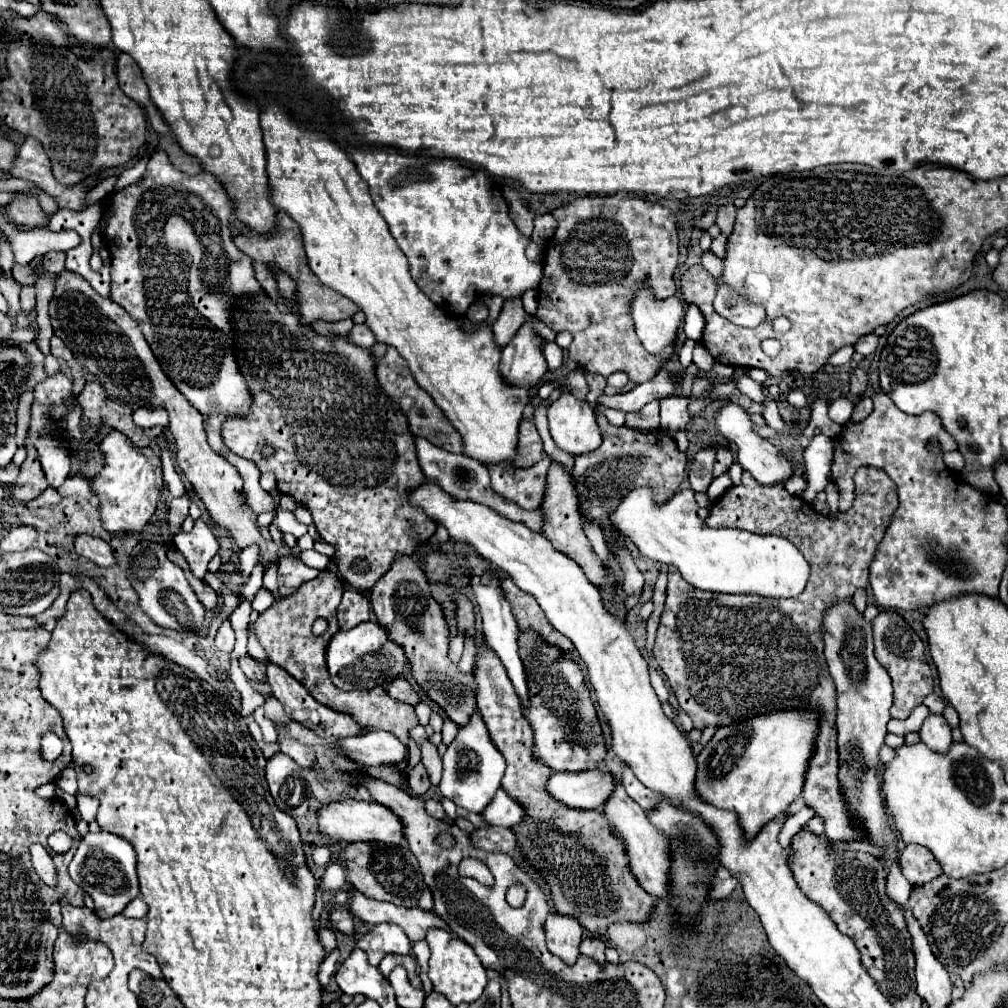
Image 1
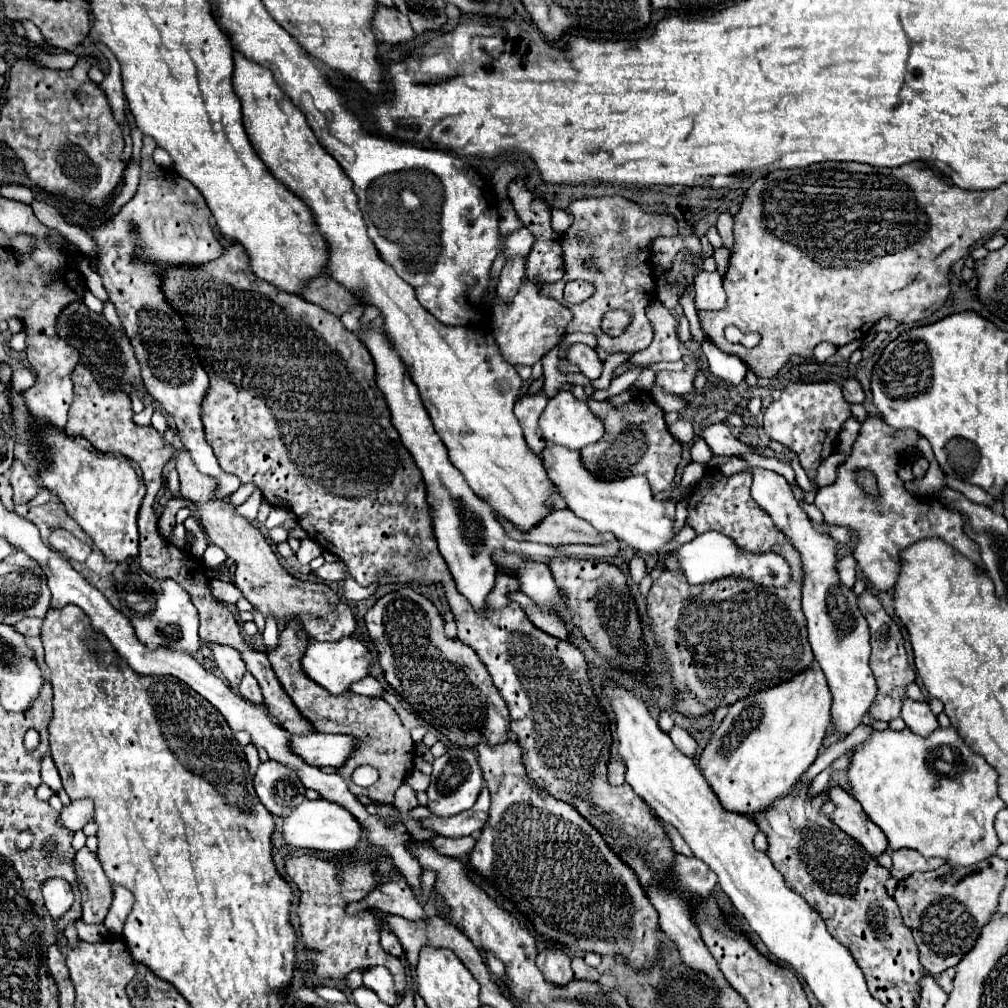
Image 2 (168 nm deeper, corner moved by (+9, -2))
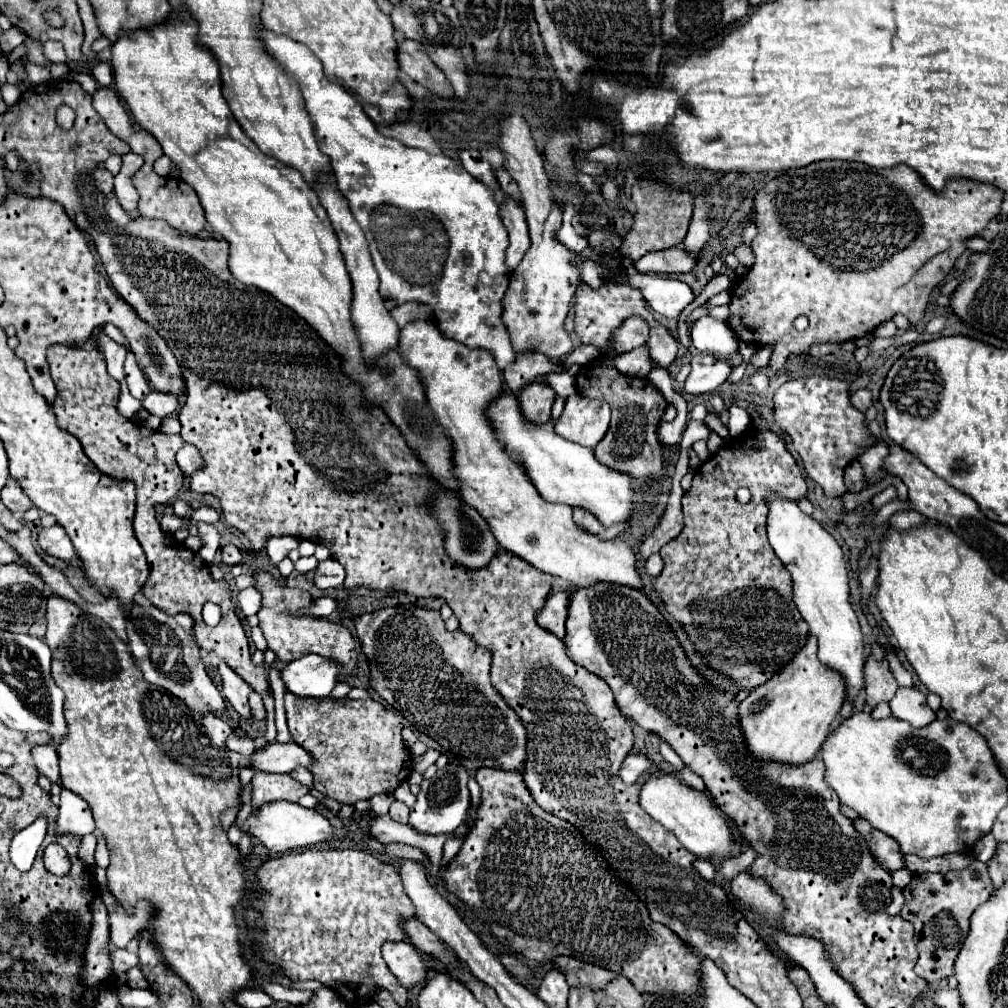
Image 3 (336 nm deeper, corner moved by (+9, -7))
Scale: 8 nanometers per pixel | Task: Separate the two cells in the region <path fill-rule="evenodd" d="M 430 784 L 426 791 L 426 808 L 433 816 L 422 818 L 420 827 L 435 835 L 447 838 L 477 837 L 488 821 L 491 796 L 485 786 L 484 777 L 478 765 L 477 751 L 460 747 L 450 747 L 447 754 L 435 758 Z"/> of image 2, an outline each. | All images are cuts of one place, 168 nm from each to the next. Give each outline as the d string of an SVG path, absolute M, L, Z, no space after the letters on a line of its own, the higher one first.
M450 747L447 754L435 758L433 762L432 775L429 776L430 784L426 791L426 808L433 816L446 819L449 816L456 816L459 812L465 812L473 808L479 792L484 787L484 777L478 765L477 751L460 747Z
M484 785L473 808L459 812L456 816L446 817L446 819L437 816L422 818L420 827L435 832L435 835L446 836L447 838L463 838L463 836L476 838L488 821L490 806L491 796L488 787Z

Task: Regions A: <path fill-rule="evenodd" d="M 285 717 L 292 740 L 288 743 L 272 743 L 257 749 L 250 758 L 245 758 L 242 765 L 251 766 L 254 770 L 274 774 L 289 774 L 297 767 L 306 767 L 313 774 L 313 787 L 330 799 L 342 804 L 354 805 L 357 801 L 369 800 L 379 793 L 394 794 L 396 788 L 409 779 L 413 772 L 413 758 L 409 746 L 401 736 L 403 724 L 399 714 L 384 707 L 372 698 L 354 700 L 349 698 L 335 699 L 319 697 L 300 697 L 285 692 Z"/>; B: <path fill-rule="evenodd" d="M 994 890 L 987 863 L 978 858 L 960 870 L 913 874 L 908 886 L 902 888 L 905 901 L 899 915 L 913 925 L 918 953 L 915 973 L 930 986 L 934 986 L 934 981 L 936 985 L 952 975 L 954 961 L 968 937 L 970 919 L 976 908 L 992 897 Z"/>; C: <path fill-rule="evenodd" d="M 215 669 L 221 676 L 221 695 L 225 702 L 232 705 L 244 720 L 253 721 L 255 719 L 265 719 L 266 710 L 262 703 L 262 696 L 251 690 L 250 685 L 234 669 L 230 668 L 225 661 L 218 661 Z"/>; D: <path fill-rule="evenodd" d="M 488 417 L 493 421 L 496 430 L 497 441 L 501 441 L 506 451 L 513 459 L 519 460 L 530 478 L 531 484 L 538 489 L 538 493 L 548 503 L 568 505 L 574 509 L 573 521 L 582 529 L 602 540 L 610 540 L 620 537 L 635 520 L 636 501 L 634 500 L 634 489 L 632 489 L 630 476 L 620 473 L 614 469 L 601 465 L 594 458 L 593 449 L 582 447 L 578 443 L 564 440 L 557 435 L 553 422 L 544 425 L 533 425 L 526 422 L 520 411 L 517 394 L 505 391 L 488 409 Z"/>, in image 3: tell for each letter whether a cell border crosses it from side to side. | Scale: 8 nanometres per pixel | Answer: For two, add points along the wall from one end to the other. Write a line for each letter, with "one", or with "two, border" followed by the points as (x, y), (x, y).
A: two, border (292, 740), (313, 758), (313, 763), (309, 768)
B: one
C: two, border (251, 690), (248, 694), (248, 705), (253, 719)
D: two, border (574, 509), (587, 510), (605, 527), (614, 523), (628, 526)

